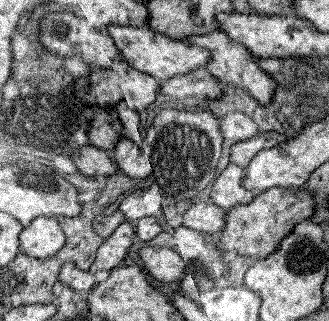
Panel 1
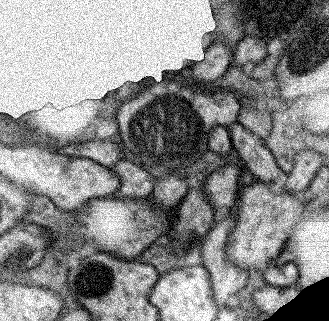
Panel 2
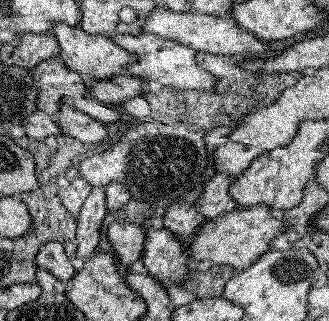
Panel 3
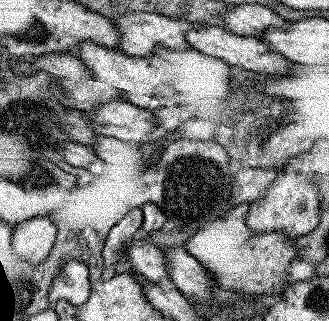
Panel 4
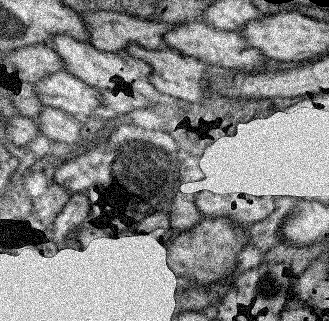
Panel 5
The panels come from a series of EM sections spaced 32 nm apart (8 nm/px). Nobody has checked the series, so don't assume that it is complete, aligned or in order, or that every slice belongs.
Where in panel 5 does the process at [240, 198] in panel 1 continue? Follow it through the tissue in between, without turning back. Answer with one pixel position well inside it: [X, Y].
[182, 214]

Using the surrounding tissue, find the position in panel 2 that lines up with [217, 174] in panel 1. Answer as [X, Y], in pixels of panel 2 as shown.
[136, 164]

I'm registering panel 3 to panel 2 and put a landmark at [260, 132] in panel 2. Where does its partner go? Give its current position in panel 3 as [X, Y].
[78, 208]

